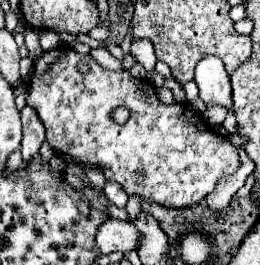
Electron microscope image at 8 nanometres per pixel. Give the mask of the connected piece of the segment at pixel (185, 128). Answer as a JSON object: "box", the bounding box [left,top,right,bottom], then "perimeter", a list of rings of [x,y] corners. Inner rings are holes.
{"box":[26,46,238,208],"perimeter":[[[68,46],[42,52],[42,56],[36,60],[26,104],[38,112],[38,118],[46,126],[46,140],[56,152],[80,160],[86,168],[102,170],[106,180],[118,182],[128,194],[136,194],[168,208],[186,208],[198,204],[216,188],[220,178],[238,170],[238,152],[230,138],[214,134],[202,114],[194,112],[186,104],[162,104],[156,96],[156,90],[146,80],[134,78],[130,72],[104,70],[90,54],[80,54]],[[78,62],[86,62],[90,72],[80,74],[76,70]],[[116,108],[130,110],[126,124],[114,122],[112,112]]]}

